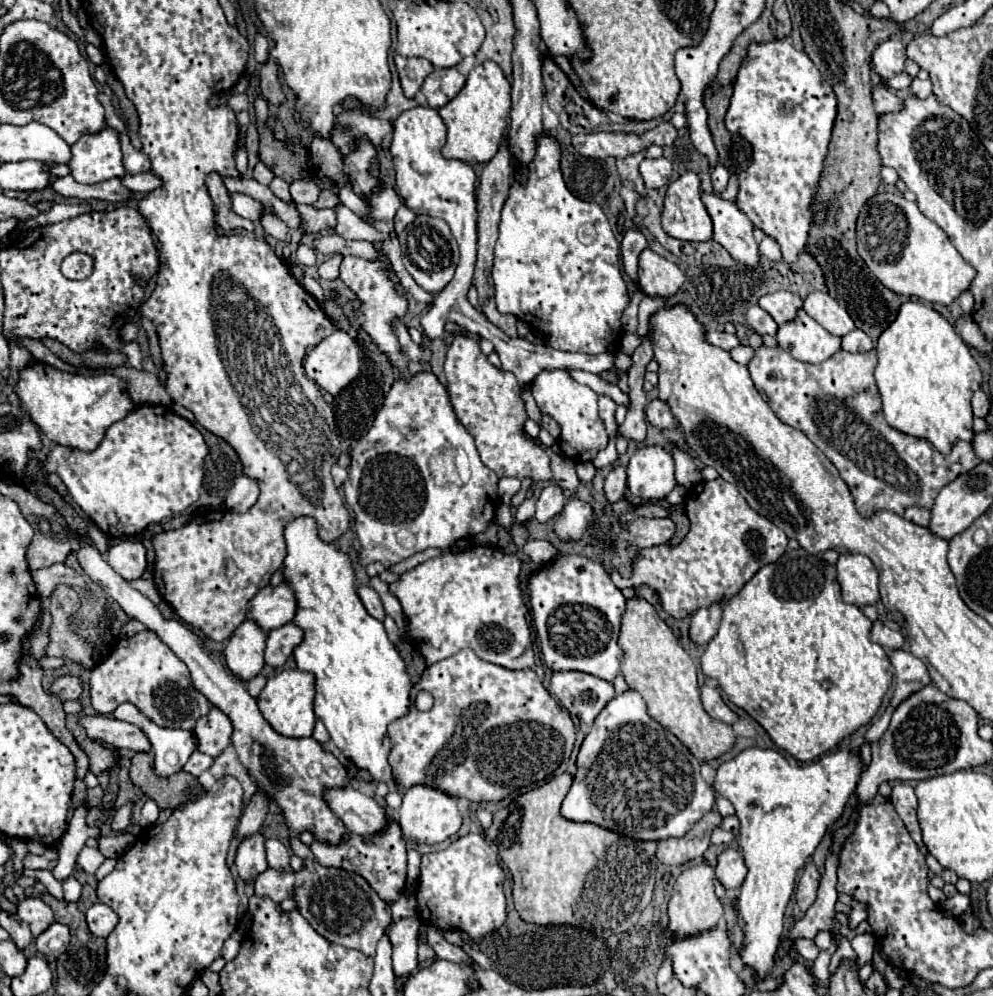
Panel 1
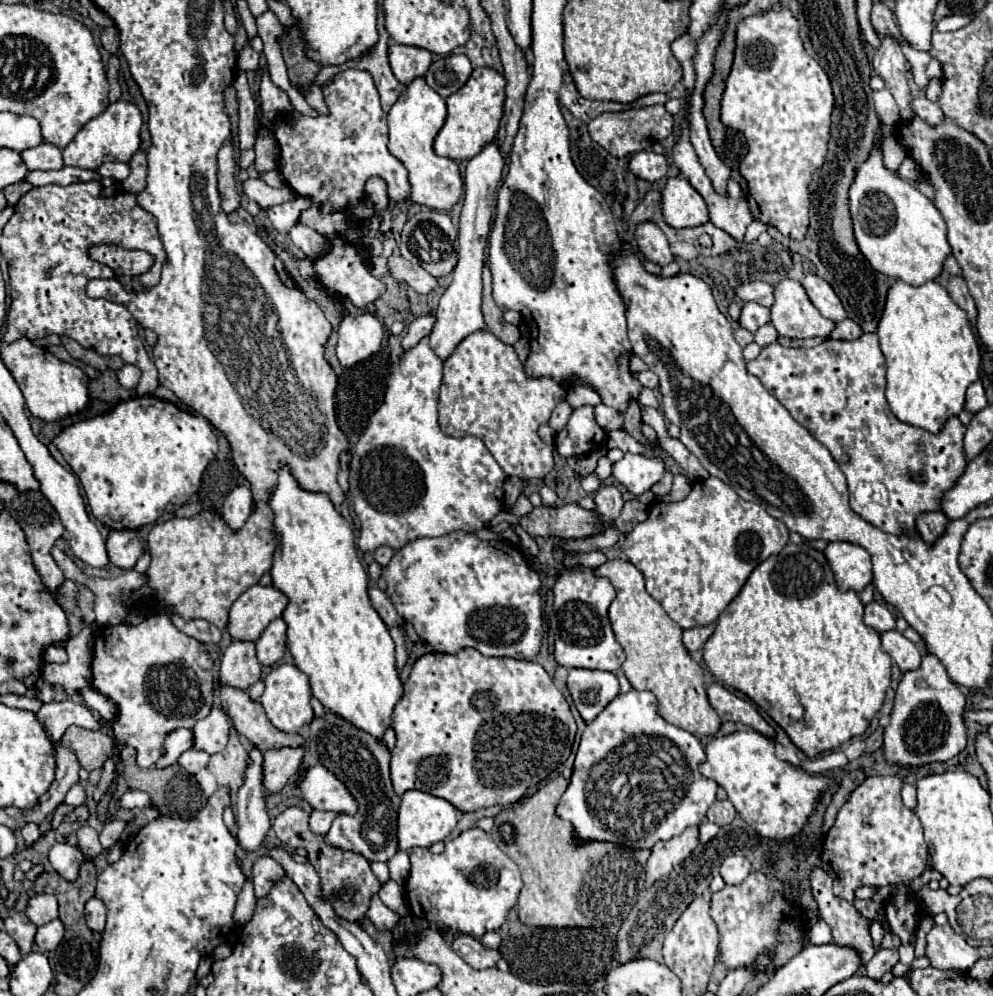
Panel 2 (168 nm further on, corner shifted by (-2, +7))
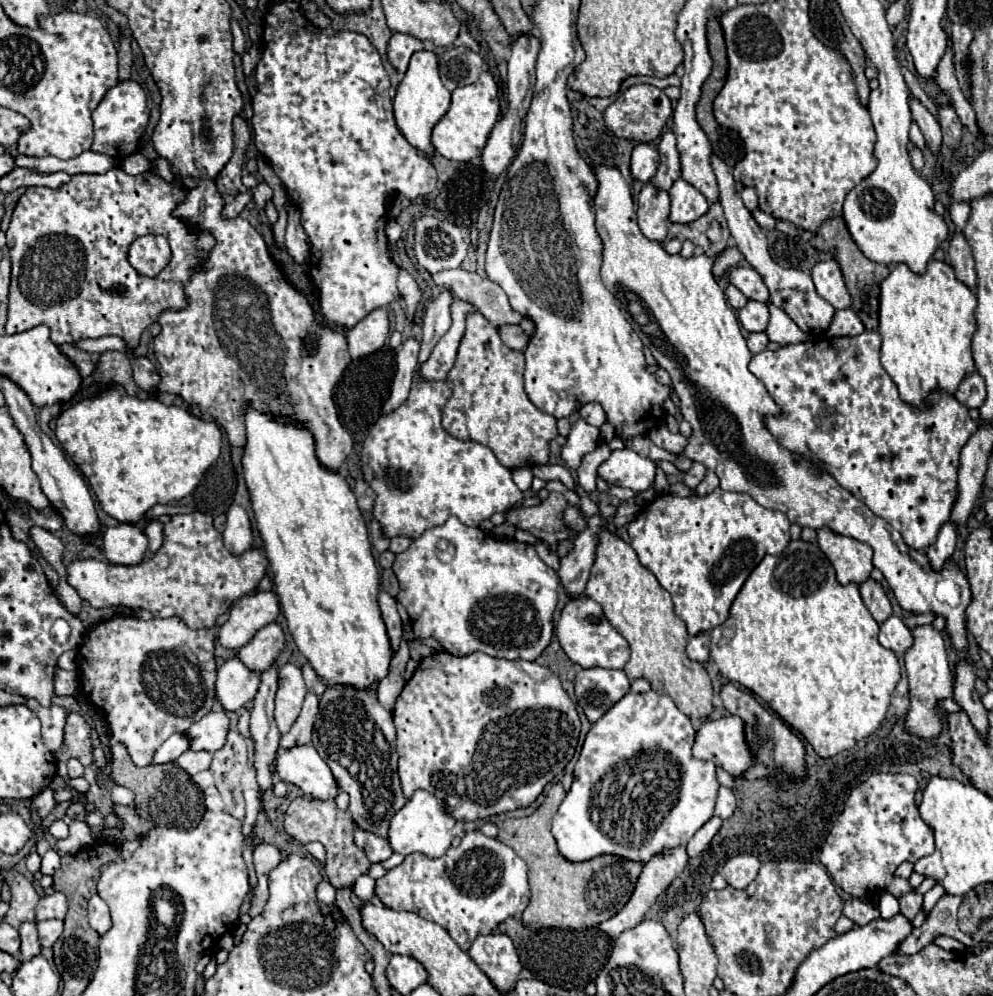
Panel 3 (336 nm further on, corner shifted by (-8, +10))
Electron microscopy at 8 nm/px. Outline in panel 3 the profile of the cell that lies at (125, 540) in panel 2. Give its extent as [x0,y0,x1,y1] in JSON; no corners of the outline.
[103,524,147,564]

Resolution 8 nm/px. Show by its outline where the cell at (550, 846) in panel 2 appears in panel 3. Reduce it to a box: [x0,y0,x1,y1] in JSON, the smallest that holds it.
[497,782,643,928]

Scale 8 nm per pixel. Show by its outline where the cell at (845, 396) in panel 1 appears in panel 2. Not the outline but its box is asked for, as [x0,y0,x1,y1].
[747,333,965,533]

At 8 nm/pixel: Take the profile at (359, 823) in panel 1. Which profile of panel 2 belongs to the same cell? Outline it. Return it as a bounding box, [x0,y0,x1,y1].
[295,763,357,813]

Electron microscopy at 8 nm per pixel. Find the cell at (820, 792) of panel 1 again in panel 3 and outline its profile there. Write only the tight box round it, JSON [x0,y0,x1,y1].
[693,716,757,778]

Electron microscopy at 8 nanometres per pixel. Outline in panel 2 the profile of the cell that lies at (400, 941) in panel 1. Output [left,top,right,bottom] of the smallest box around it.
[367,895,399,931]

